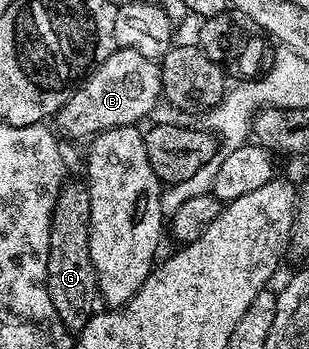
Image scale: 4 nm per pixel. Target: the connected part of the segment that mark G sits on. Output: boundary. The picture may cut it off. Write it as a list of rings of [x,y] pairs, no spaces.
[[[69,181],[62,188],[53,210],[49,232],[48,268],[46,283],[48,296],[52,296],[52,308],[66,329],[77,332],[85,328],[96,313],[100,295],[95,268],[92,266],[90,246],[91,200],[89,189],[81,182]]]

